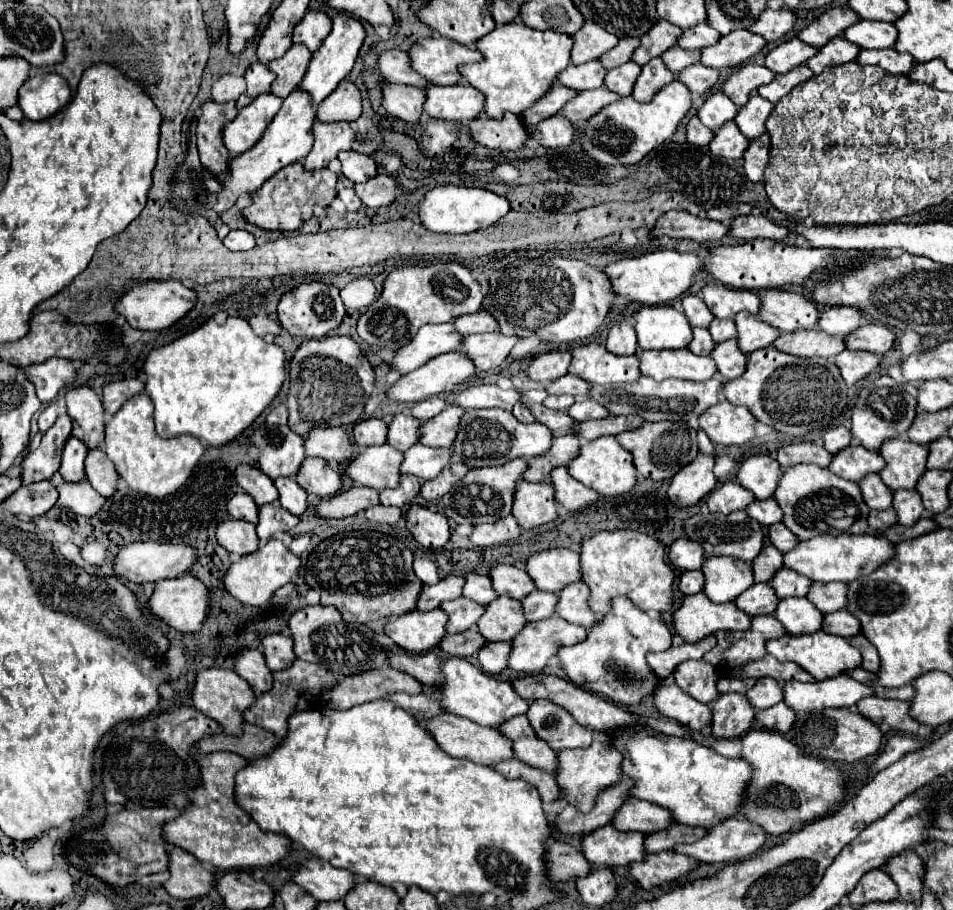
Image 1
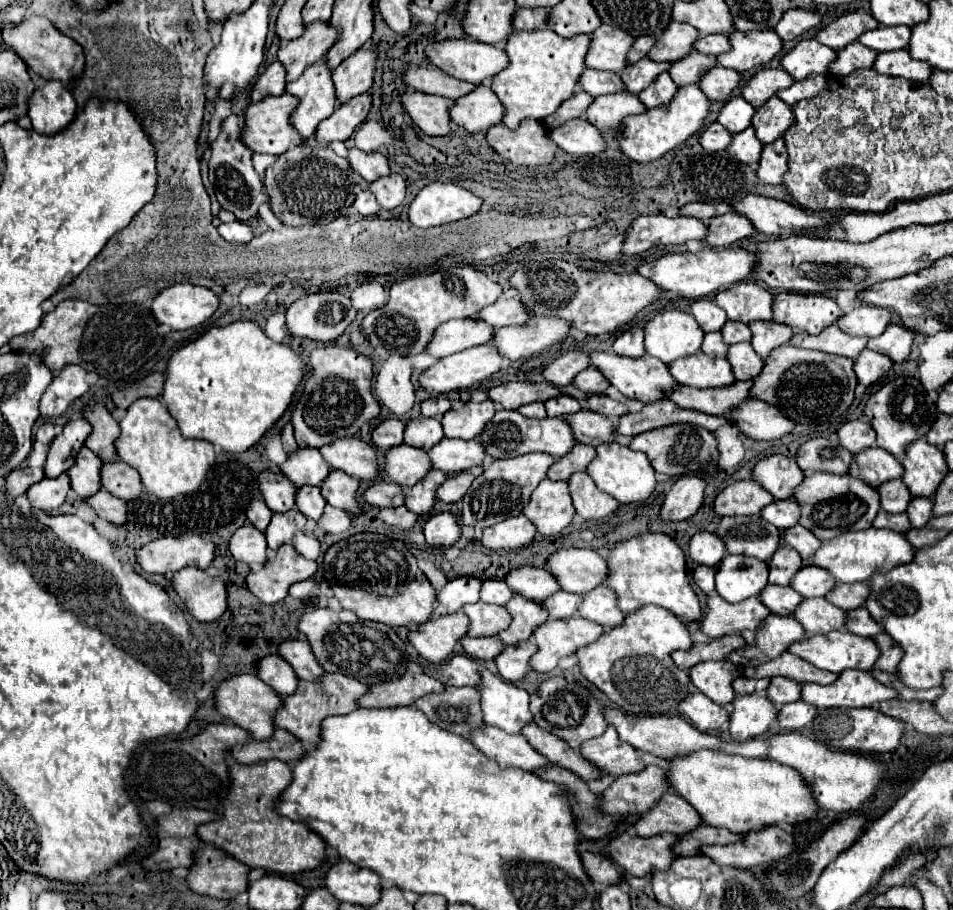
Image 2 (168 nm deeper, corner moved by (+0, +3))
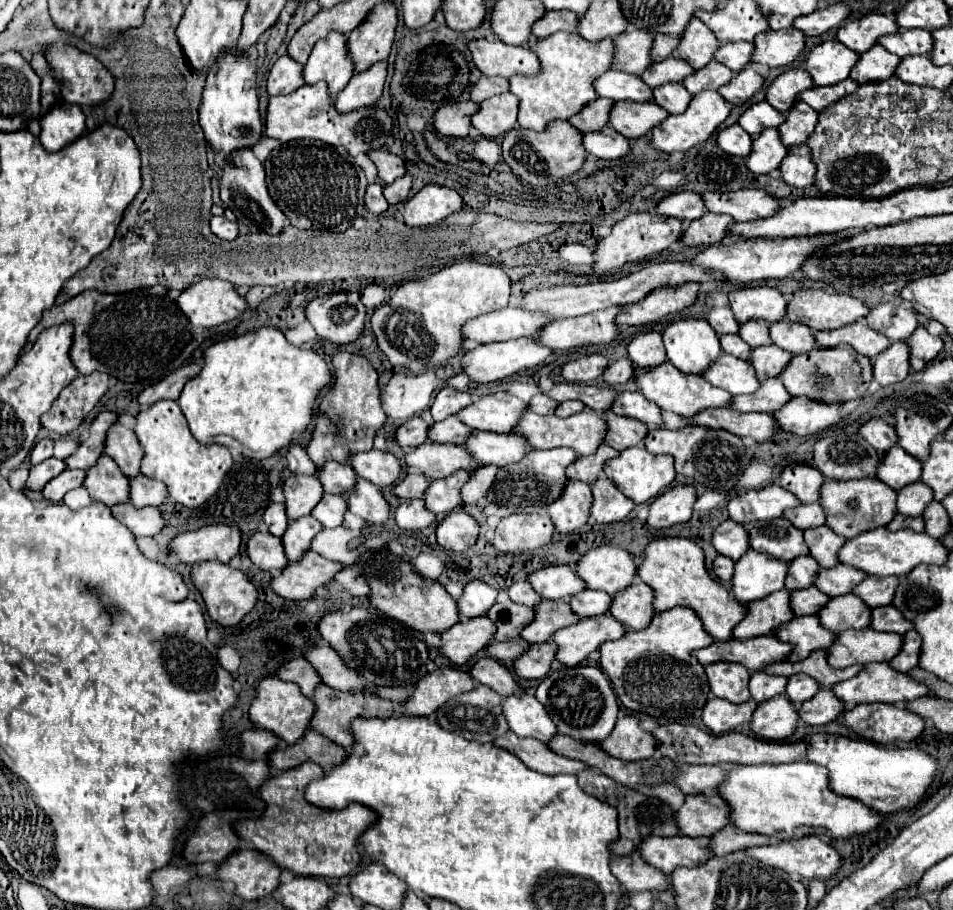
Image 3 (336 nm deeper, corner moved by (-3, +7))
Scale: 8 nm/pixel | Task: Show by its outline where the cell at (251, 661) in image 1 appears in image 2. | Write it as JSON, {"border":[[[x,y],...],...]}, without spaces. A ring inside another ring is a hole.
{"border":[[[269,654],[257,664],[257,676],[271,686],[279,696],[289,696],[295,692],[299,678],[291,670],[291,666],[277,654]]]}

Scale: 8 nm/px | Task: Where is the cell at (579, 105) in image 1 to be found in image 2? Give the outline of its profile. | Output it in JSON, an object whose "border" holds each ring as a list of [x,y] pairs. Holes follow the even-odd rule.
{"border":[[[619,92],[611,96],[597,96],[585,112],[585,120],[599,128],[601,134],[613,132],[621,120],[629,114],[641,114],[645,106],[631,92]]]}

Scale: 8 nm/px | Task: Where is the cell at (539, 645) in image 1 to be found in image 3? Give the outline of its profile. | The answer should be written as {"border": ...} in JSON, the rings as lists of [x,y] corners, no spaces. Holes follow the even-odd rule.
{"border":[[[610,614],[582,618],[578,624],[562,628],[554,634],[552,640],[558,644],[556,660],[564,666],[578,666],[596,652],[602,642],[618,640],[626,632],[628,628]]]}

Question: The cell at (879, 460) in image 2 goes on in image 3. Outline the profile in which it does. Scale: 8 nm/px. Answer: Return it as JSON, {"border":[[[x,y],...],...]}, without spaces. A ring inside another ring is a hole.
{"border":[[[894,446],[884,454],[884,462],[878,466],[878,478],[886,482],[894,490],[902,490],[908,484],[914,484],[920,480],[922,462],[914,460],[906,450]]]}

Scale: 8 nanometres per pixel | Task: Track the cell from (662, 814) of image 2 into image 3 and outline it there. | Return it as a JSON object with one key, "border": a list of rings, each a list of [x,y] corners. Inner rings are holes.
{"border":[[[688,794],[676,810],[674,820],[684,836],[714,836],[728,824],[730,806],[716,794]]]}

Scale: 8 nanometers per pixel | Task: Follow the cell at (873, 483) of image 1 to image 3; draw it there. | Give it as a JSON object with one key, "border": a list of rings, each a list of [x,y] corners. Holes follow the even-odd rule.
{"border":[[[914,482],[898,492],[898,512],[904,516],[922,516],[926,506],[934,500],[934,492],[922,482]]]}

